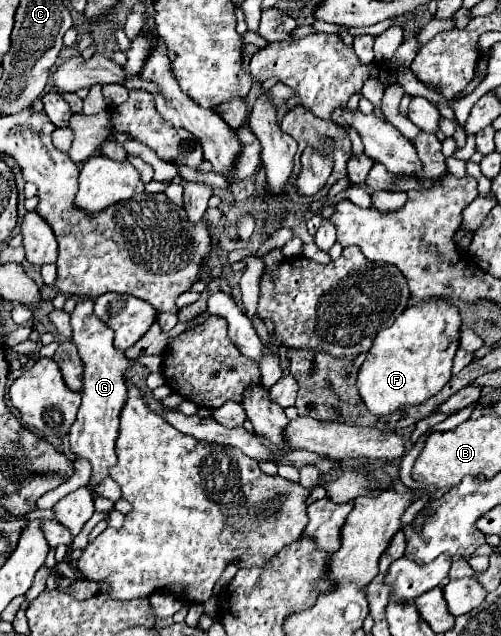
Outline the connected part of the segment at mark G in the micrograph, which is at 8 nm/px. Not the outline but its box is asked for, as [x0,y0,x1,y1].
[69,299,163,483]

